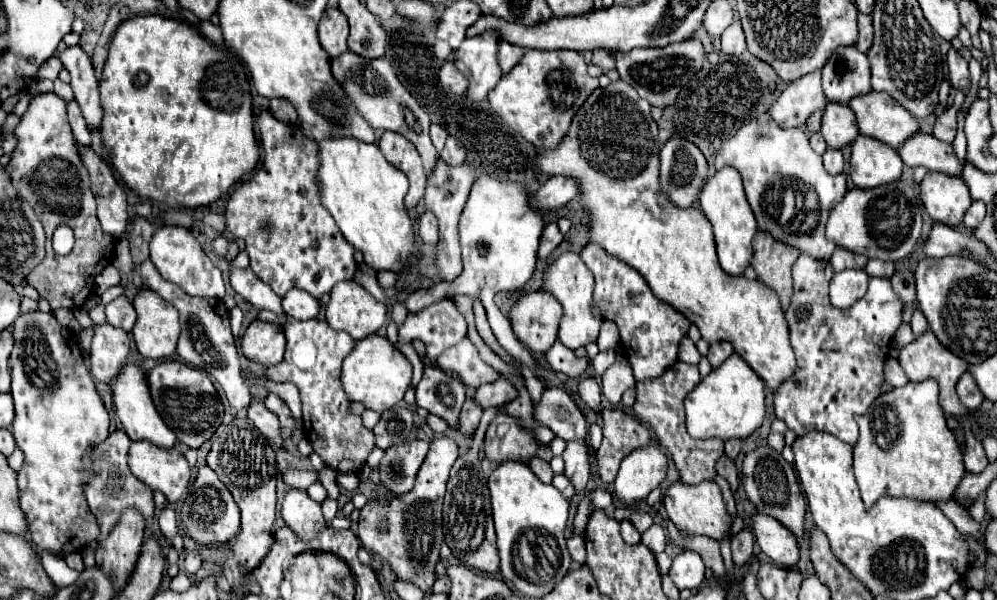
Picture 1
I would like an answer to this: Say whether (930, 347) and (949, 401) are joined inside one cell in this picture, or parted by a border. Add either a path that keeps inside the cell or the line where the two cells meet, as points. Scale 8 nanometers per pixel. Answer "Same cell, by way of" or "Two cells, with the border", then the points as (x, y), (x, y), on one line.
Same cell, by way of (945, 373)

